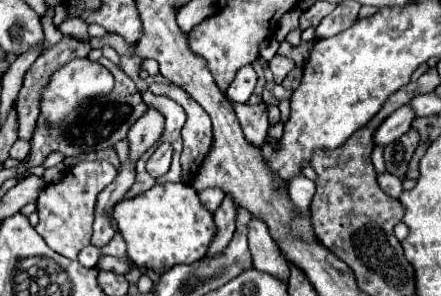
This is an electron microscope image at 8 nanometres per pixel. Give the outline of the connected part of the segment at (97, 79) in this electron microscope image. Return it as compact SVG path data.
M72 58L70 62L60 66L50 76L50 82L40 90L40 116L44 116L44 120L50 126L58 126L72 112L76 112L80 102L92 100L98 96L106 96L112 92L112 88L114 88L114 76L110 74L108 68L104 68L102 64L92 62L88 58Z

